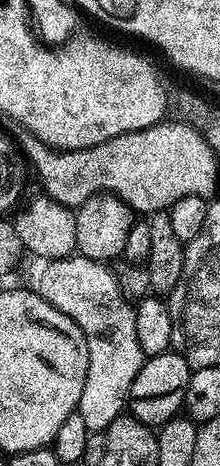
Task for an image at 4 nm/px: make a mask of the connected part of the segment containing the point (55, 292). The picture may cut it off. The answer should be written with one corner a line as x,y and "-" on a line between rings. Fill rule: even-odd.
74,253
69,258
53,258
39,274
37,292
46,302
53,304
65,316
69,316
81,328
89,348
89,372
85,376
85,392
81,392
78,413
85,420
85,428
92,432
106,432
109,424
128,409
131,385
142,368
145,356
141,344
137,344
137,320
135,306
122,294
112,267
105,262
87,258
81,253

